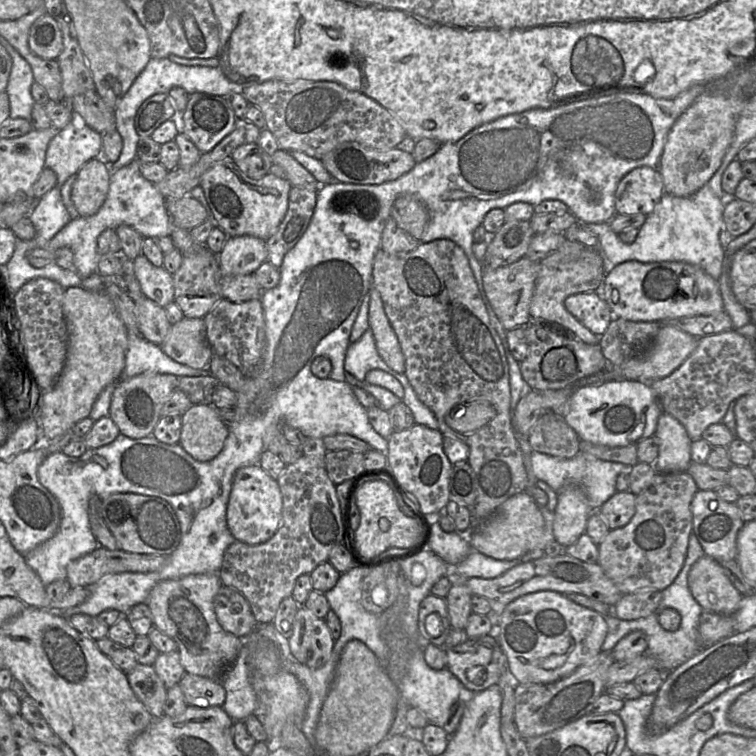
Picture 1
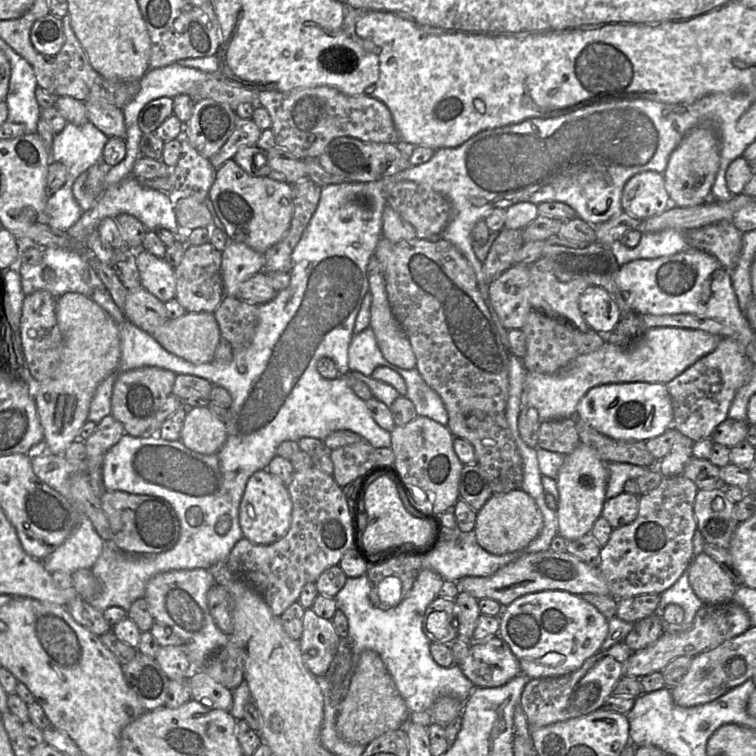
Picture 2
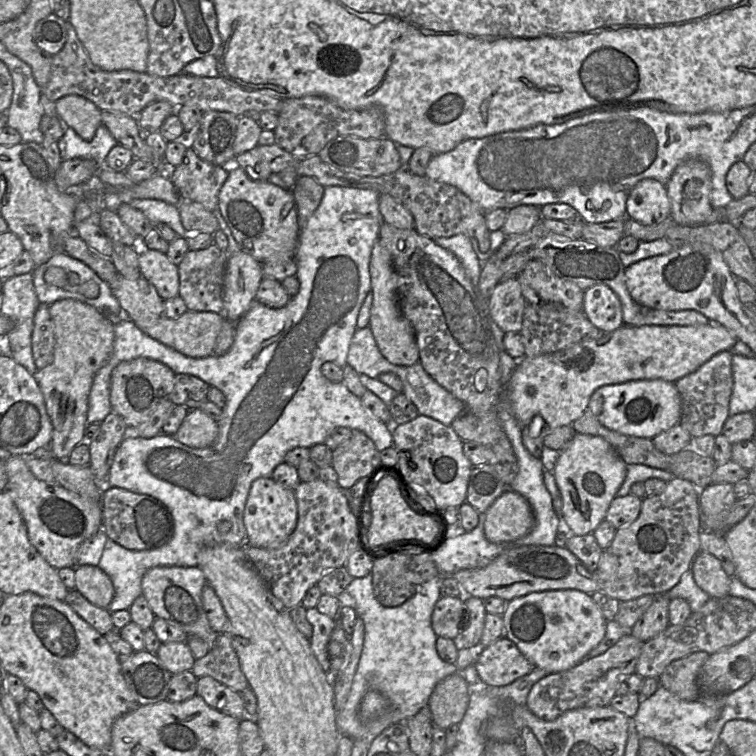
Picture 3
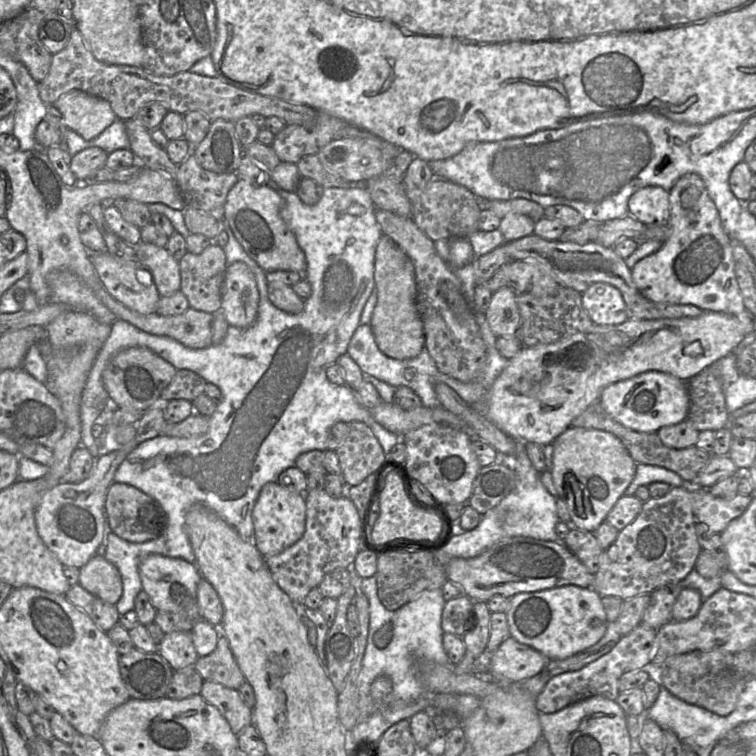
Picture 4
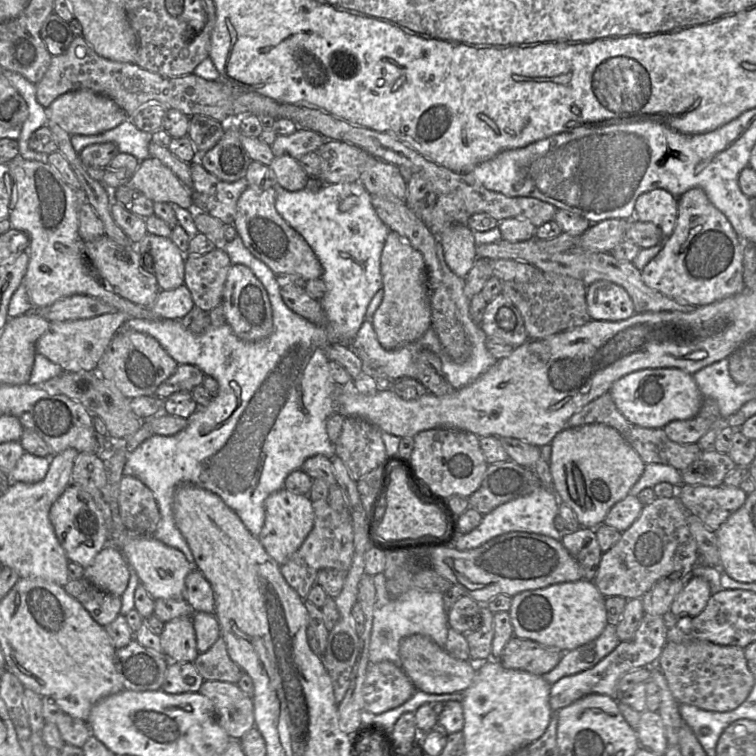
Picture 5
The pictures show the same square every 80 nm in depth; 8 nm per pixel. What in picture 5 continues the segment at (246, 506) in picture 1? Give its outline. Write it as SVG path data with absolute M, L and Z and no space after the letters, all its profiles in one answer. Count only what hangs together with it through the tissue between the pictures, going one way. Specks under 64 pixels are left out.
M280 489L270 494L265 500L265 521L258 535L268 555L278 565L284 564L302 545L314 525L314 509L307 495L295 494L287 489Z

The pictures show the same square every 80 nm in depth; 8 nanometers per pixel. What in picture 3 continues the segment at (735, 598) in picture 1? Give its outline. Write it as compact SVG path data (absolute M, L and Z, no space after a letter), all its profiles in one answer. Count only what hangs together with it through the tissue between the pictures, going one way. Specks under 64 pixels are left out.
M700 550L692 562L691 570L696 584L710 597L729 594L731 577L714 555Z

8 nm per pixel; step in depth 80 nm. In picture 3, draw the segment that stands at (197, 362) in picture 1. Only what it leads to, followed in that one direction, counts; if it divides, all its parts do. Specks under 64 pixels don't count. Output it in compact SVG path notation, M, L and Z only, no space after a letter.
M187 310L176 319L162 317L156 324L140 329L186 356L203 358L213 354L223 320L220 313Z

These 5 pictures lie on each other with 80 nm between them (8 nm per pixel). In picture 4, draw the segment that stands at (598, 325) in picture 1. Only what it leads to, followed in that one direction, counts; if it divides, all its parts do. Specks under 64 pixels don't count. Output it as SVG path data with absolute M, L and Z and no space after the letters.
M608 283L590 285L582 293L582 306L596 325L619 325L628 319L621 292Z

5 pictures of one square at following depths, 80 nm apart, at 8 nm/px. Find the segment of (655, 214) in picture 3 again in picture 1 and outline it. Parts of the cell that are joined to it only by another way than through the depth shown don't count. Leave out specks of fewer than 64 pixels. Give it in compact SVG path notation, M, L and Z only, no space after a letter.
M637 167L627 173L617 185L616 213L649 215L664 193L664 183L658 167Z

